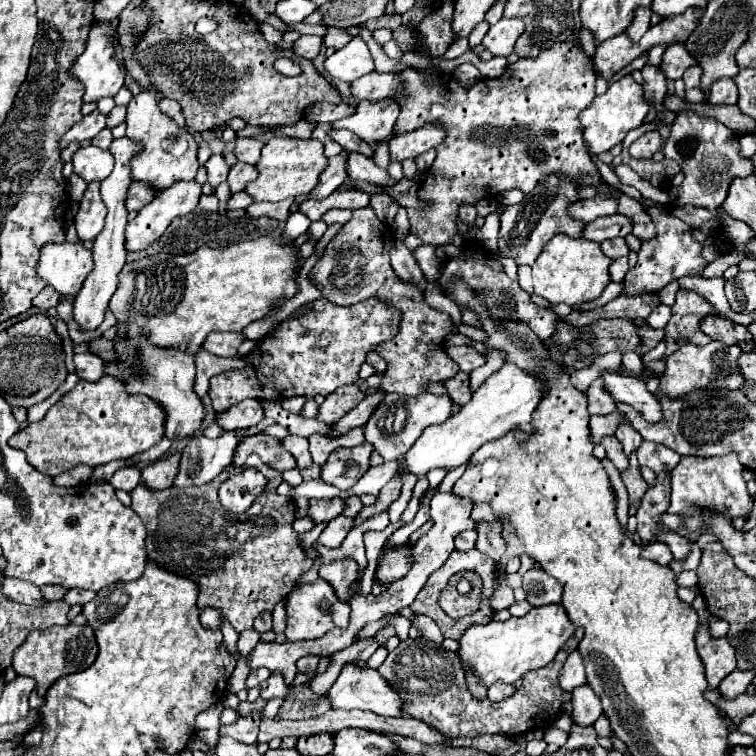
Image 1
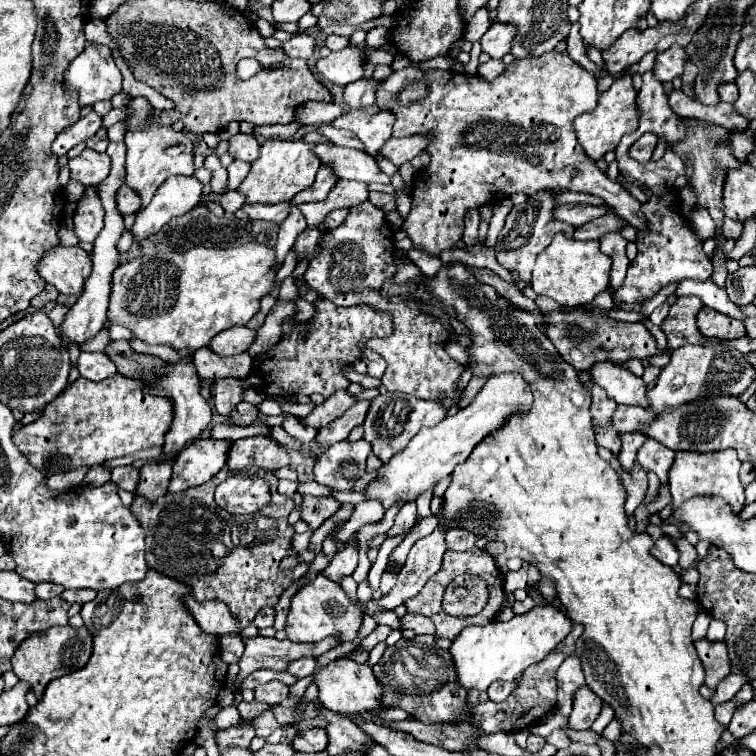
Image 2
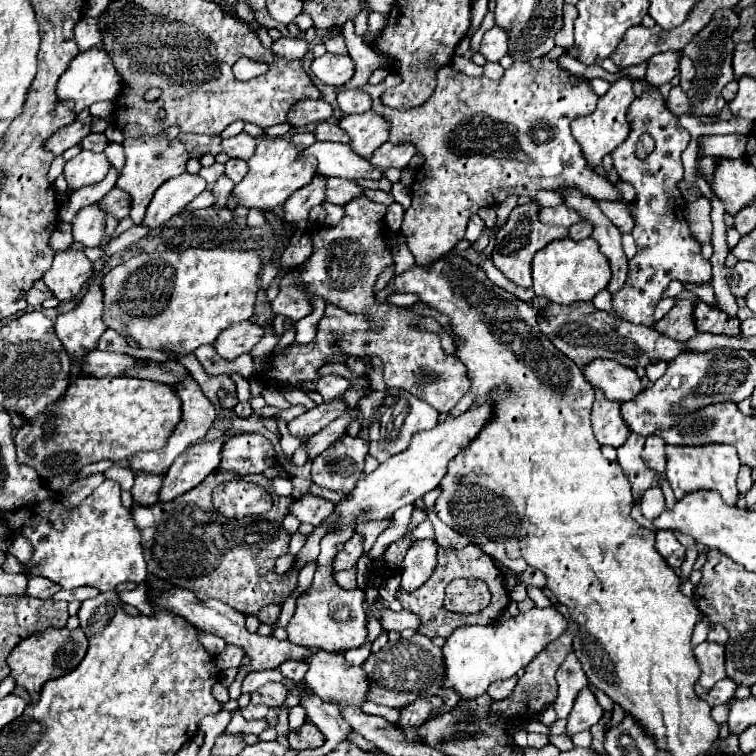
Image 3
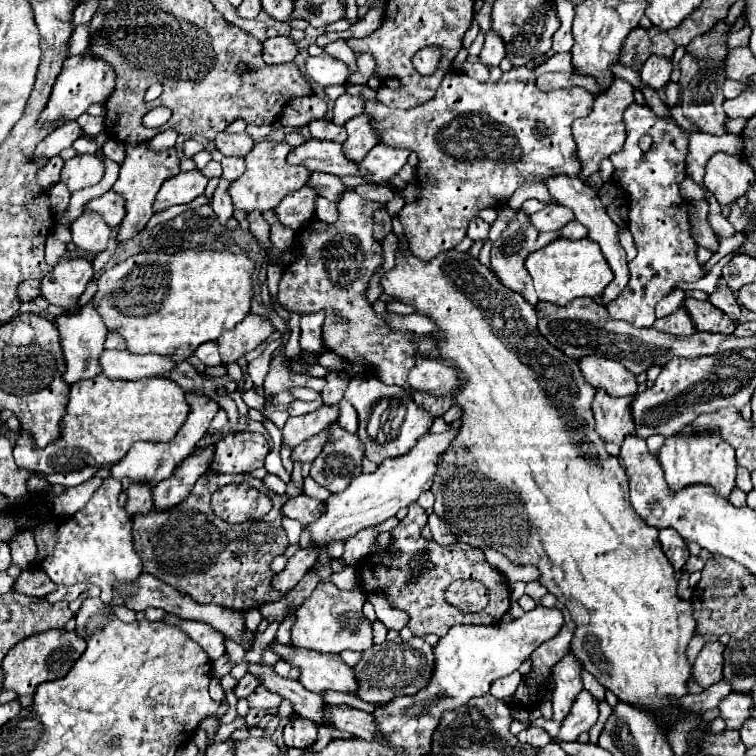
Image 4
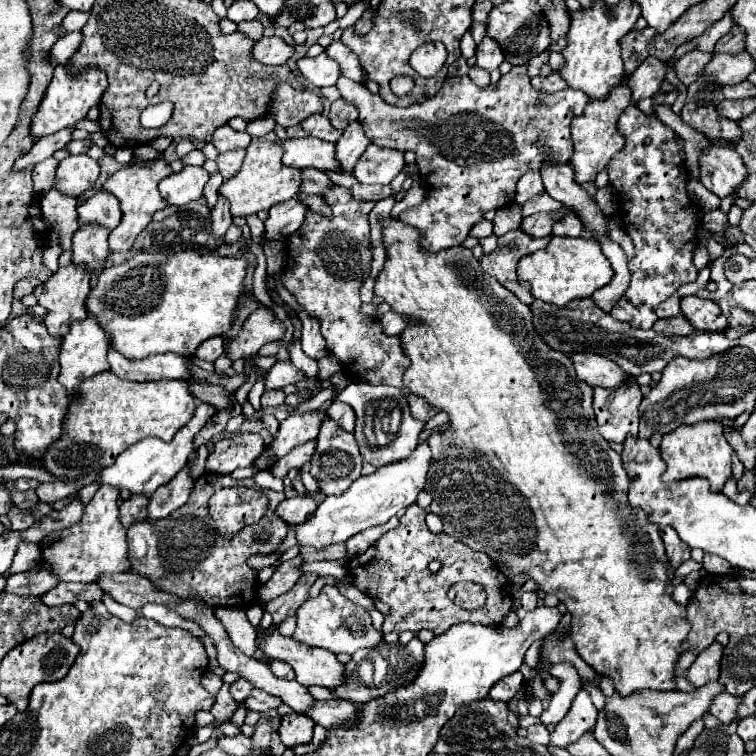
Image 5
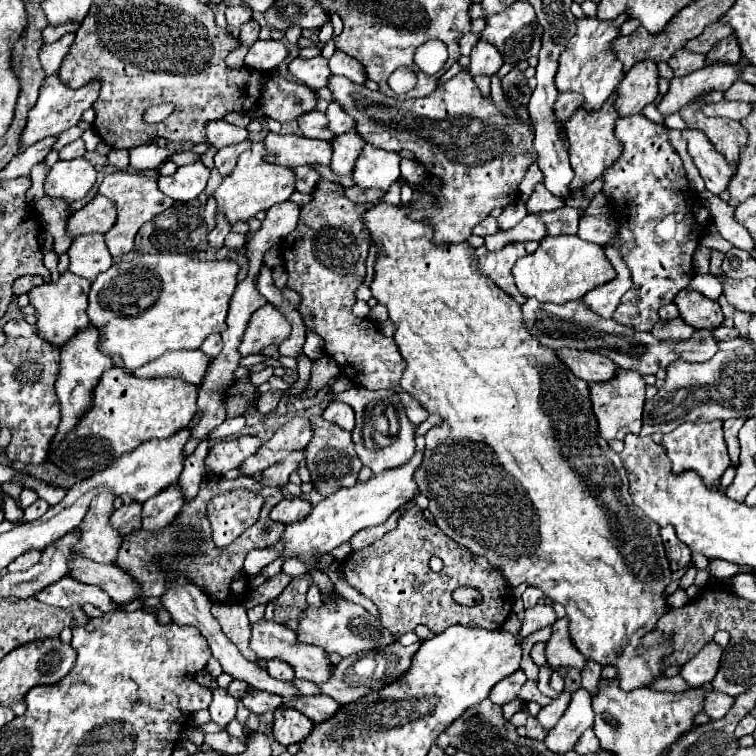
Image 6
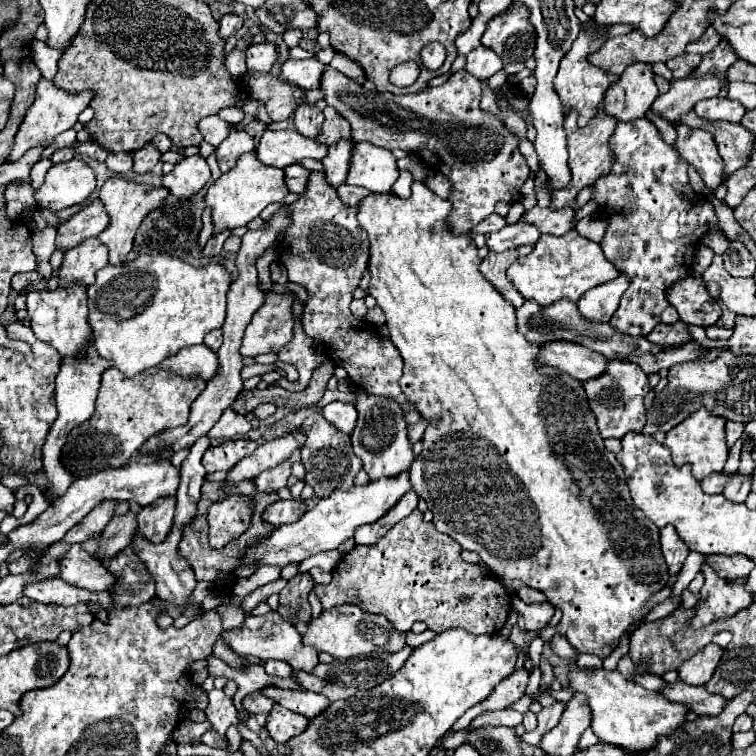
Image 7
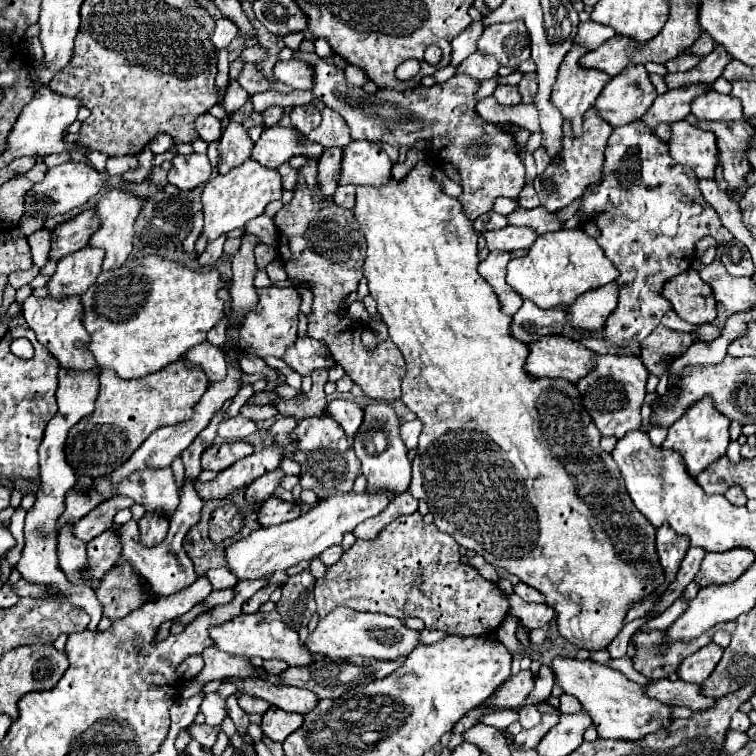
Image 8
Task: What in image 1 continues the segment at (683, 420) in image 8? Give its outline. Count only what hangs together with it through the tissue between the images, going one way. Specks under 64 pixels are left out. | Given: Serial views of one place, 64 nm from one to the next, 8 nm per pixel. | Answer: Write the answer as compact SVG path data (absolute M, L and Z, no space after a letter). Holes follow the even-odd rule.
M730 452L726 456L714 456L714 458L698 458L698 456L682 456L678 466L670 472L672 476L672 498L668 512L676 512L682 516L690 516L692 510L688 510L690 504L700 504L702 508L714 508L730 510L730 518L748 516L754 502L748 496L746 482L742 478L742 464L738 462L736 454Z

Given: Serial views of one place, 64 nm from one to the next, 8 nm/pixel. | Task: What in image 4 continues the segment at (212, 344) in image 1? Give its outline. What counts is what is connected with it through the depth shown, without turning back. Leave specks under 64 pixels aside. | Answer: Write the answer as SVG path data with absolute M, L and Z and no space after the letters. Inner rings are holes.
M250 312L240 324L236 324L234 330L228 330L218 338L222 362L236 362L246 352L252 352L256 346L264 344L274 330L276 328L268 316Z

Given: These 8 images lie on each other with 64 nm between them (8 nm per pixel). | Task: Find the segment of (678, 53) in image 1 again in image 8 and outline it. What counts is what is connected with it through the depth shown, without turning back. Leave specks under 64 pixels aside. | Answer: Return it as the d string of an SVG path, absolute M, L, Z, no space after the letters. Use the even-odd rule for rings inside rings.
M632 64L604 86L596 100L596 110L602 120L606 120L612 128L618 128L640 120L656 96L658 92L644 66Z

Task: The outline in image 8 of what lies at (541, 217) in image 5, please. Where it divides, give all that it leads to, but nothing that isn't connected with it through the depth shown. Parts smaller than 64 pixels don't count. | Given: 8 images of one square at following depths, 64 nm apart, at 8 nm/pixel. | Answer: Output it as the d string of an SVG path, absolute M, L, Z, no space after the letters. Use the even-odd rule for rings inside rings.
M506 226L494 232L482 232L486 238L486 244L490 250L520 250L520 248L530 248L538 234L532 228L526 226Z

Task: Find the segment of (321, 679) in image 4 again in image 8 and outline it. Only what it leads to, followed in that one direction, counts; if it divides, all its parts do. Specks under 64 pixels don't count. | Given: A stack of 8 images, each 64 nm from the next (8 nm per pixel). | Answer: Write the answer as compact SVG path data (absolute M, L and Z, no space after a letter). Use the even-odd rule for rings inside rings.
M272 610L268 614L266 612L254 612L254 614L242 612L242 614L230 618L228 622L224 622L220 626L210 626L208 632L210 632L210 640L214 642L214 646L222 652L232 654L232 656L246 656L246 658L260 656L262 660L276 658L276 660L284 660L288 666L312 664L310 650L300 646L298 632L288 628L276 610Z

